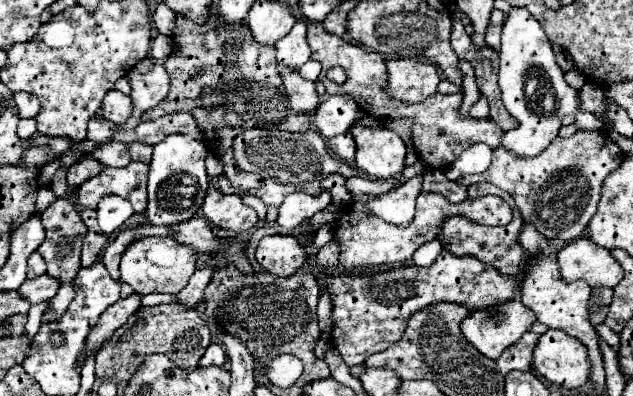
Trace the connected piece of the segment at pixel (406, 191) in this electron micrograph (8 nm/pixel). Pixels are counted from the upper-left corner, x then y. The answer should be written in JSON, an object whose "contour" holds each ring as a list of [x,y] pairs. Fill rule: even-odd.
{"contour":[[[414,176],[390,194],[382,194],[378,198],[360,196],[354,198],[352,204],[356,204],[358,212],[370,210],[372,214],[382,216],[385,222],[404,226],[414,220],[414,204],[416,204],[416,196],[420,194],[420,184],[422,184],[422,176]]]}

